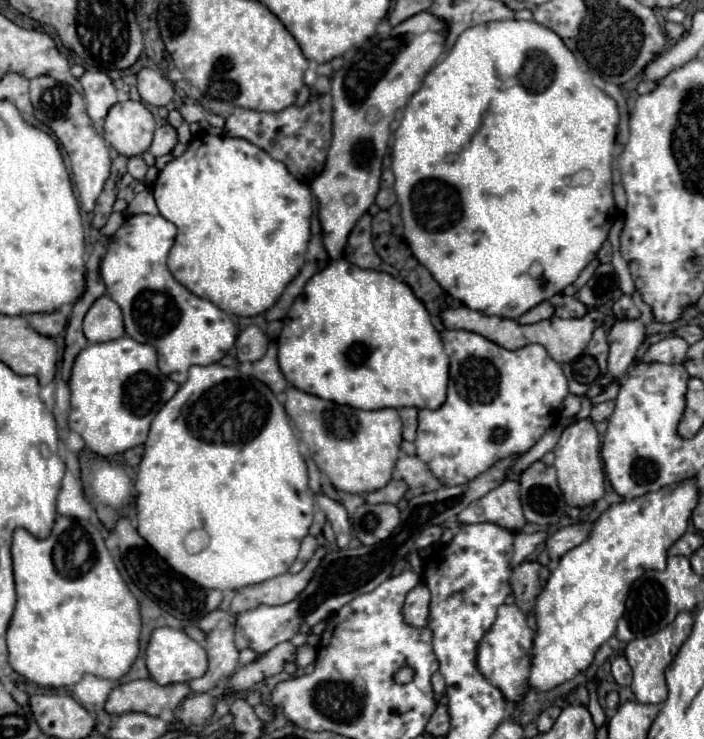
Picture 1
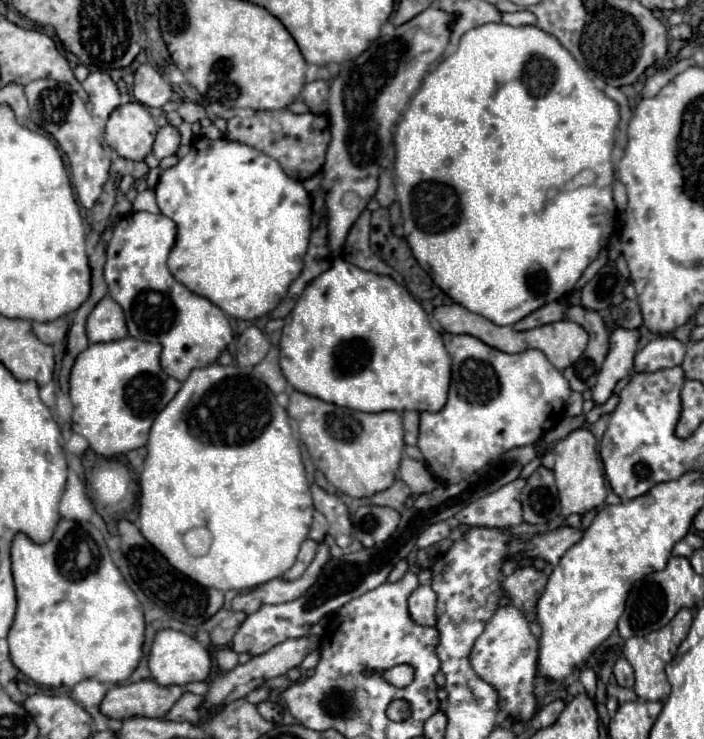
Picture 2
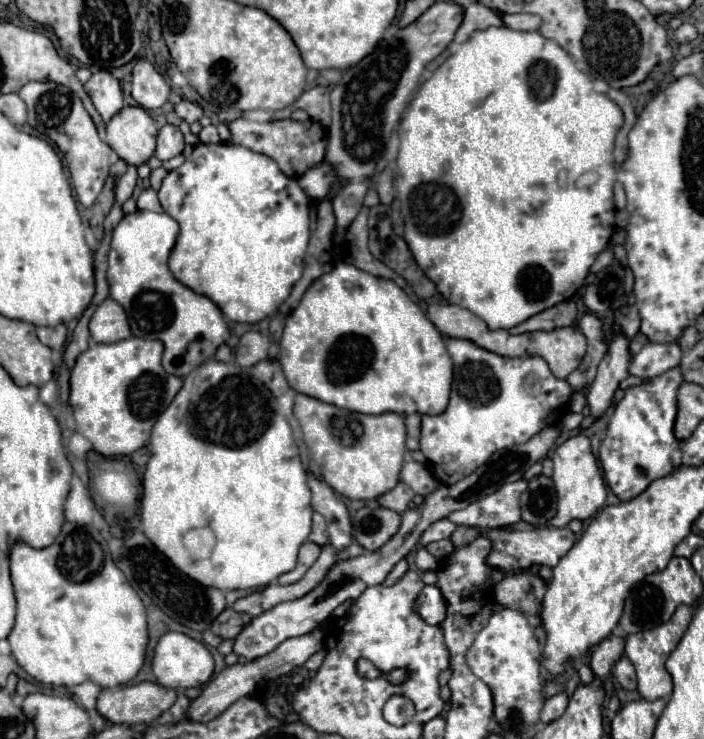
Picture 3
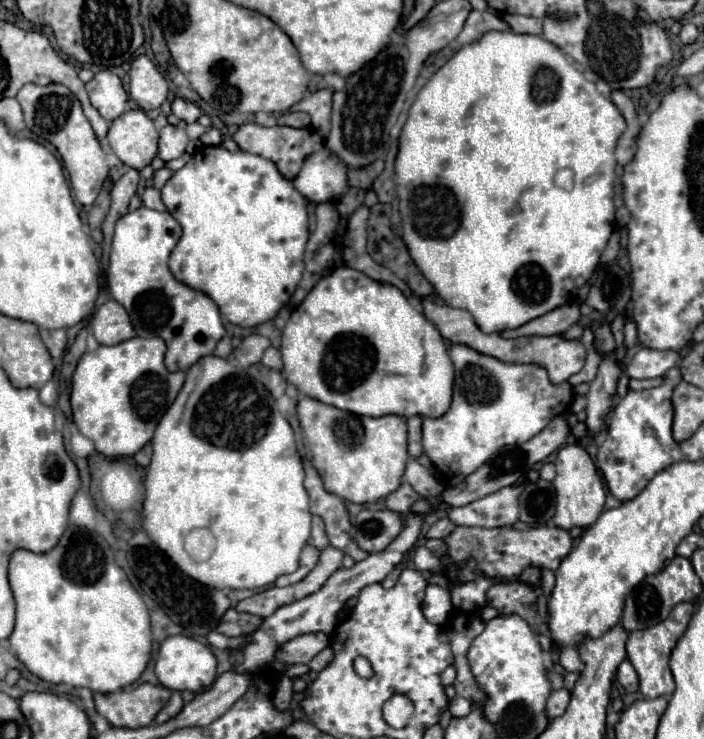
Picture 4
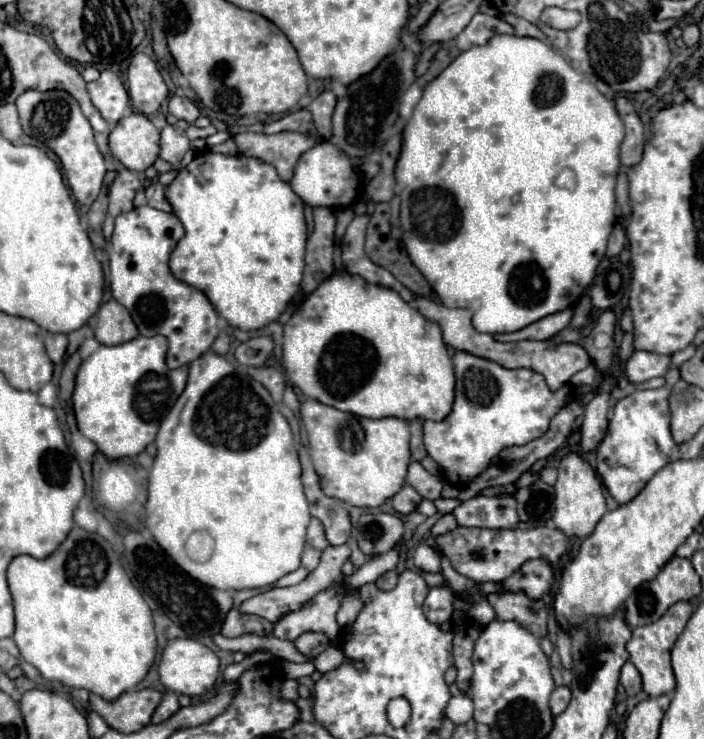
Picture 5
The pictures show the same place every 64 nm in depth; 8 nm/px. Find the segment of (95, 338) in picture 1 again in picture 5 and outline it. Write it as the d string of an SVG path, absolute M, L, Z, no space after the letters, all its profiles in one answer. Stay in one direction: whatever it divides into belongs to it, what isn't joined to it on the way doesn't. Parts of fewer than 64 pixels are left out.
M110 300L100 306L96 314L96 340L100 344L124 344L138 336L138 328L130 316L130 312L118 304L116 300Z

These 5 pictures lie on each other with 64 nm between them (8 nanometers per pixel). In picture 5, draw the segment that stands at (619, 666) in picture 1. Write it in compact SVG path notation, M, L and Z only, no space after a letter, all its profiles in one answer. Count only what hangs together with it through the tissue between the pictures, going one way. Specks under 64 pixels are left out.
M626 662L622 666L620 682L622 682L628 696L636 696L636 694L642 692L642 676L640 676L640 672L636 670L636 666L632 662Z

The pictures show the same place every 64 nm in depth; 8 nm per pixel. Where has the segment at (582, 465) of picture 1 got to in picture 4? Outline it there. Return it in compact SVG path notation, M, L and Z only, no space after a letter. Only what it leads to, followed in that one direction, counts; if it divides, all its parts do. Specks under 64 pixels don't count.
M578 444L564 446L558 452L554 464L556 464L556 478L554 478L556 514L552 520L556 526L560 526L564 530L572 530L572 528L586 530L588 526L592 526L598 520L598 516L604 510L606 492L604 492L602 478L598 476L598 470L596 470L592 458L588 456L588 452Z

